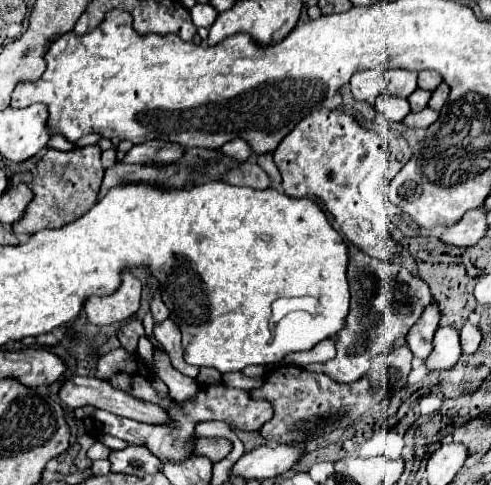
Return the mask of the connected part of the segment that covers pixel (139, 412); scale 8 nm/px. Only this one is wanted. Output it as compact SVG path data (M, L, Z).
M67 377L59 389L59 397L61 401L71 407L71 409L77 409L77 407L85 407L85 405L93 405L95 409L105 409L109 413L115 413L119 417L127 417L127 419L133 419L133 421L143 421L143 423L167 423L169 415L159 407L159 405L153 405L153 403L143 403L143 401L137 401L135 397L111 387L107 381L101 381L101 379L95 379L95 377Z

